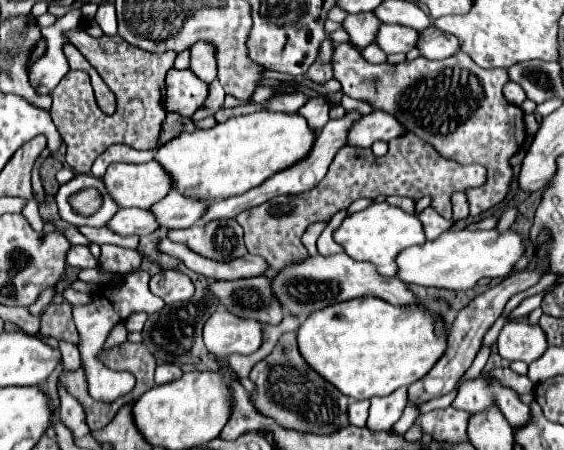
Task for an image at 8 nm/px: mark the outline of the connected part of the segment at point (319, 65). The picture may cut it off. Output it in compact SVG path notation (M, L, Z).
M326 38L322 42L322 50L320 50L320 58L314 62L314 66L310 68L310 72L306 74L308 80L316 82L316 84L324 84L326 80L330 80L332 74L332 40Z

